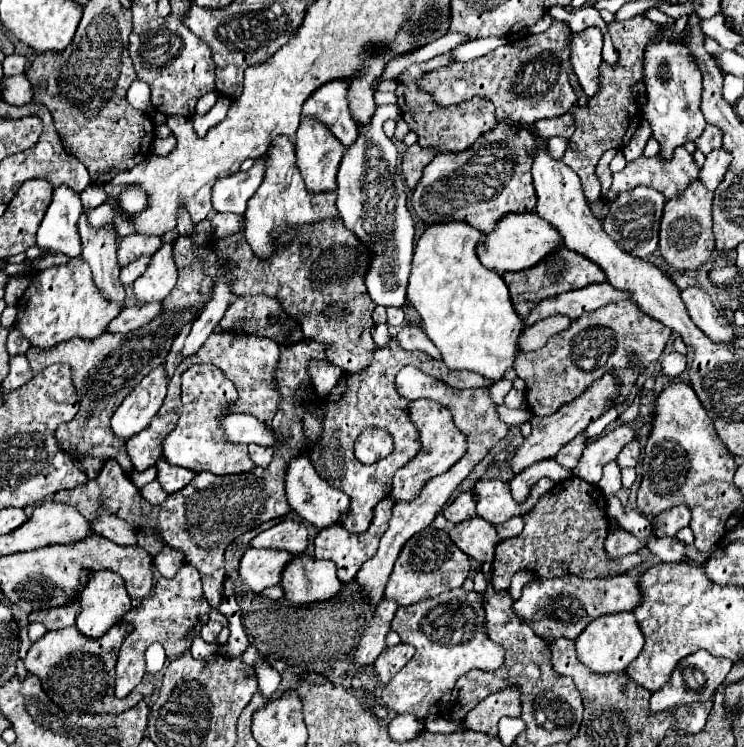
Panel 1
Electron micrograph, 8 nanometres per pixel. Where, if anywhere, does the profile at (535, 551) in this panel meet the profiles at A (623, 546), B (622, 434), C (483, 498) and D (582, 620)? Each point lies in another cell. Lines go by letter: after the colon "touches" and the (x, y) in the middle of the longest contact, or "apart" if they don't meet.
A: touches (610, 558)
B: touches (585, 480)
C: touches (538, 500)
D: touches (580, 576)

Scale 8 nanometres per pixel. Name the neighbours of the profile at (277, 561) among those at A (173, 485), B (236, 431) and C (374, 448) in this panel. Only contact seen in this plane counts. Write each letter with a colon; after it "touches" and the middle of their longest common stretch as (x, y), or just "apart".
A: apart
B: apart
C: apart

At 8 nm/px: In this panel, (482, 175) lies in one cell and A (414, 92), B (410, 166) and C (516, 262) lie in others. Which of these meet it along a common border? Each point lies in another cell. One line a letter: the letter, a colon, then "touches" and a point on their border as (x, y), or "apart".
A: touches (471, 145)
B: touches (423, 170)
C: touches (507, 213)

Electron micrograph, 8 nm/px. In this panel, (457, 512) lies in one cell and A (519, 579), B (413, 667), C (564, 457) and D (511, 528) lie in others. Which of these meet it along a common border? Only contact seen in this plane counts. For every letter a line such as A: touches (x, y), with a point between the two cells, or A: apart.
A: apart
B: apart
C: apart
D: apart

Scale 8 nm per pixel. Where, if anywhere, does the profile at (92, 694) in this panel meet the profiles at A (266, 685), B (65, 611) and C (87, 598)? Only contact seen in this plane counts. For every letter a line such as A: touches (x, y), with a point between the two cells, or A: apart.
A: apart
B: touches (61, 628)
C: touches (92, 636)

